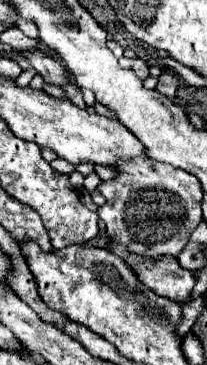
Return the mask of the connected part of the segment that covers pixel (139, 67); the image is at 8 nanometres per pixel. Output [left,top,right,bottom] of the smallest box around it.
[120,57,148,79]

